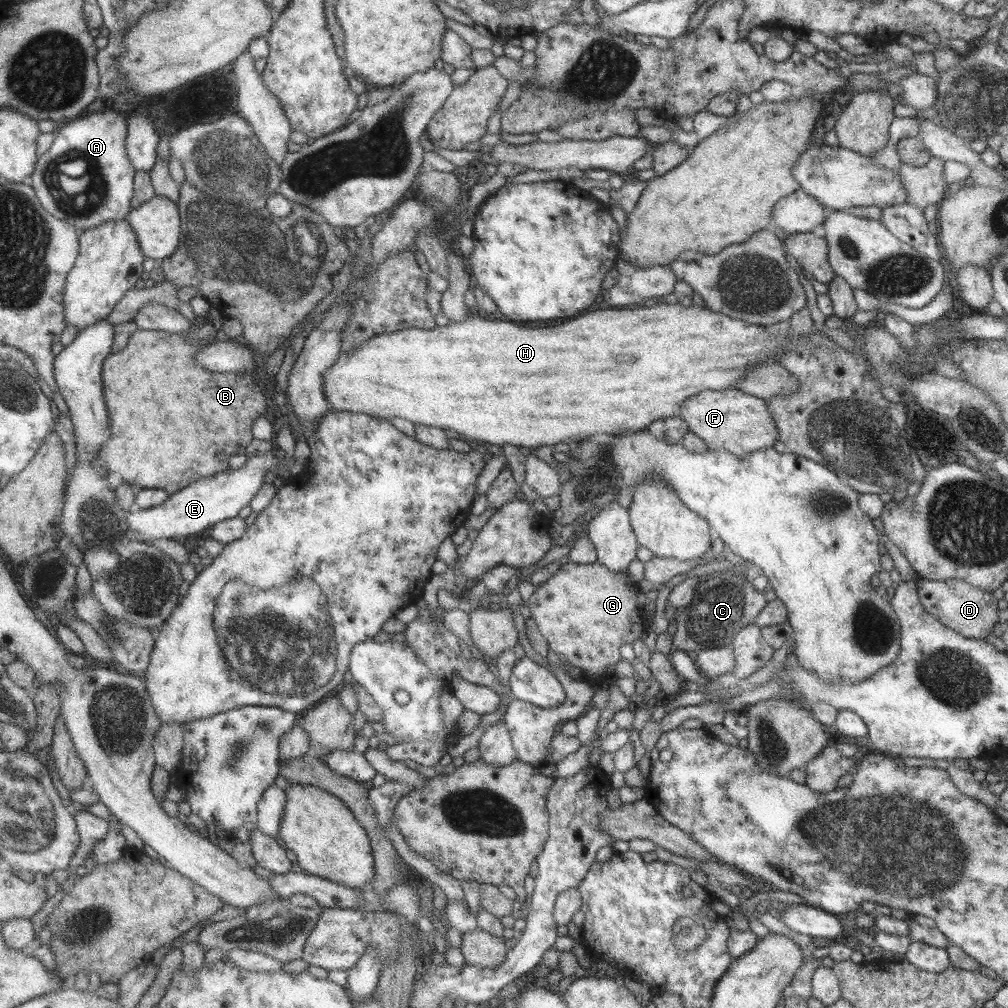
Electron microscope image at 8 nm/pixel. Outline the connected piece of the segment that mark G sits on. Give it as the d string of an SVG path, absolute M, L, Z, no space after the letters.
M594 560L591 564L575 564L568 561L561 566L546 582L535 587L535 591L525 602L530 610L530 618L548 644L548 650L567 660L570 665L580 669L581 676L590 683L606 681L606 668L615 668L621 660L619 649L625 643L639 639L647 628L644 612L636 602L637 581L632 570L611 572Z

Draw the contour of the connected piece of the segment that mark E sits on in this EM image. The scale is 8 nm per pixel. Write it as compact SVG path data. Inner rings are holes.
M274 445L268 452L258 452L256 456L246 458L245 464L237 470L225 468L223 472L199 478L185 488L169 493L167 500L151 508L140 508L135 513L127 512L125 515L127 531L133 530L135 534L139 534L140 539L169 538L181 541L186 536L210 529L221 520L237 516L237 512L249 504L264 483L265 471L276 468L275 450Z

